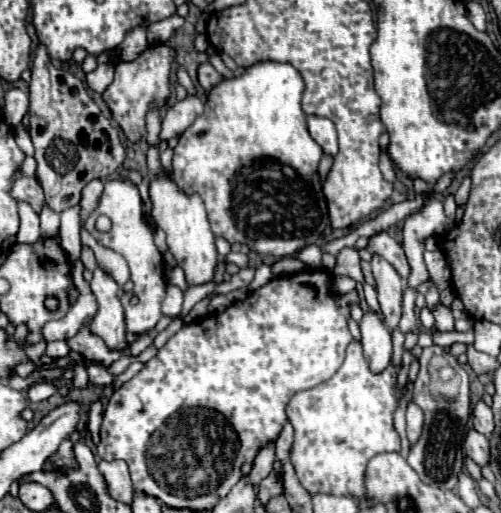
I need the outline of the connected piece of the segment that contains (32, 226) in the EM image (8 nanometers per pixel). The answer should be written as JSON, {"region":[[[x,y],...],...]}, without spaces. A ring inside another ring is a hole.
{"region":[[[18,201],[18,213],[20,213],[20,229],[16,235],[18,243],[34,243],[40,239],[40,221],[34,207],[26,201]]]}

